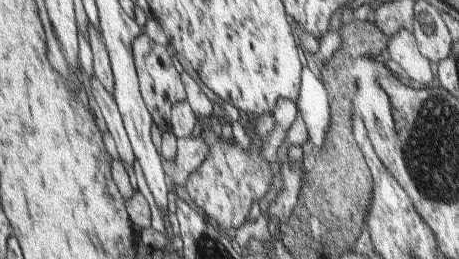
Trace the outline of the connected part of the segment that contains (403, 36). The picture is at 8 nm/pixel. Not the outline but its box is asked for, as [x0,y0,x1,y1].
[387,29,435,87]

